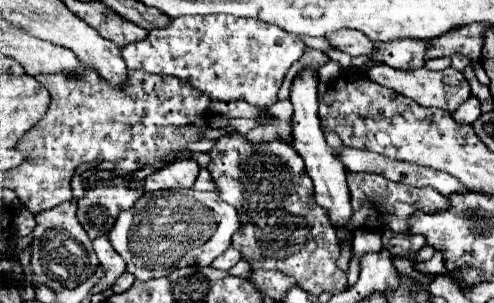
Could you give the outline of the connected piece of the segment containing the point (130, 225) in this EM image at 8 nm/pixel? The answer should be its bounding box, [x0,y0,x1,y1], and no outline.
[107,188,239,280]

